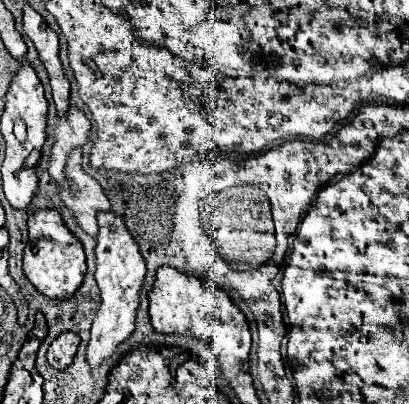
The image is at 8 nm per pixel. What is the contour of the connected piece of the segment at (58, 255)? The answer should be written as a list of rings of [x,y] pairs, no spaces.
[[[37,210],[29,218],[29,244],[25,246],[23,272],[29,282],[47,298],[61,300],[69,298],[77,286],[81,286],[85,276],[85,252],[81,242],[65,228],[61,214],[57,210]]]

